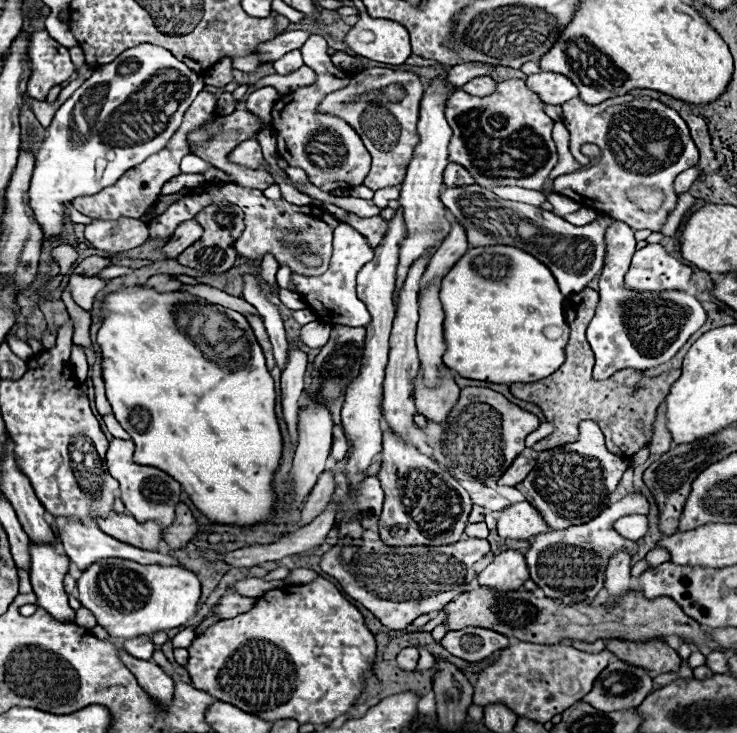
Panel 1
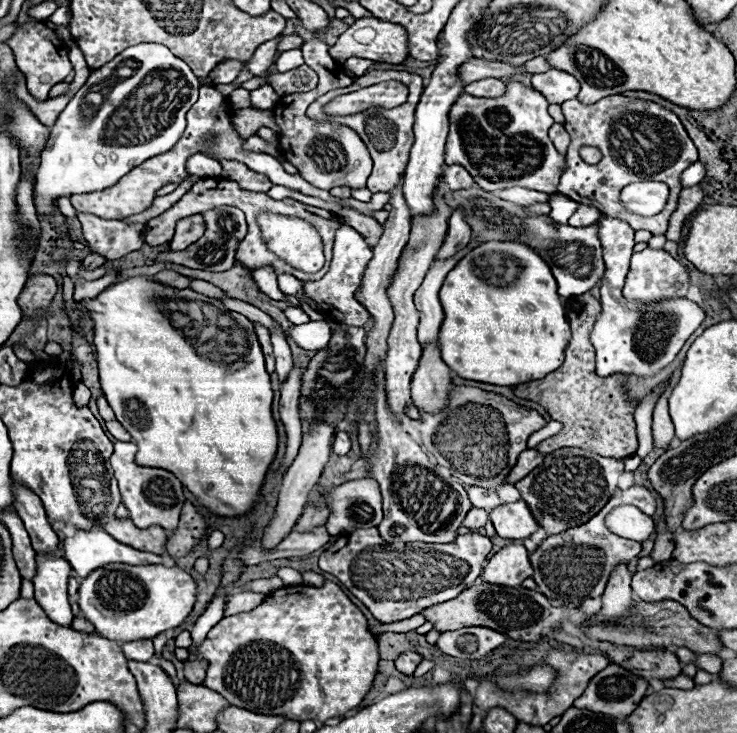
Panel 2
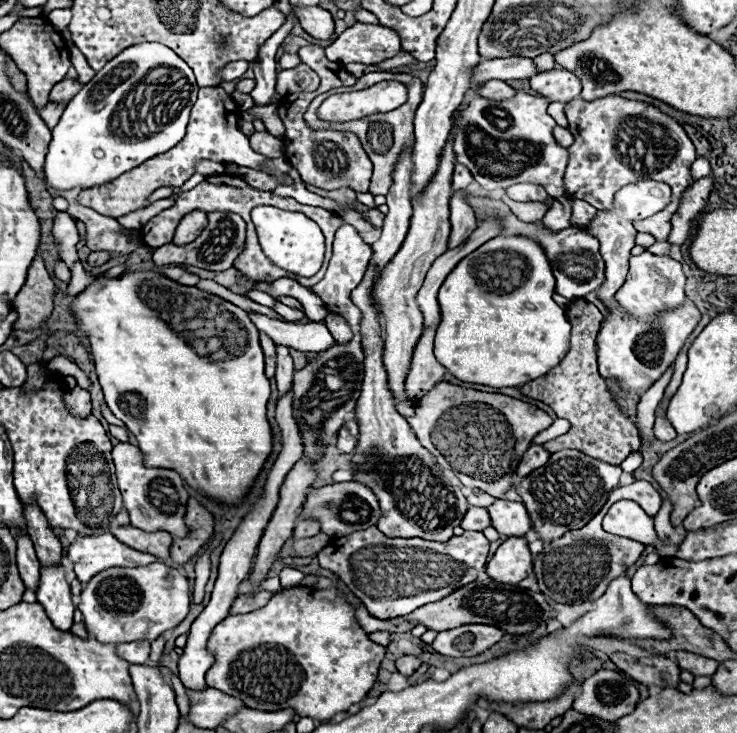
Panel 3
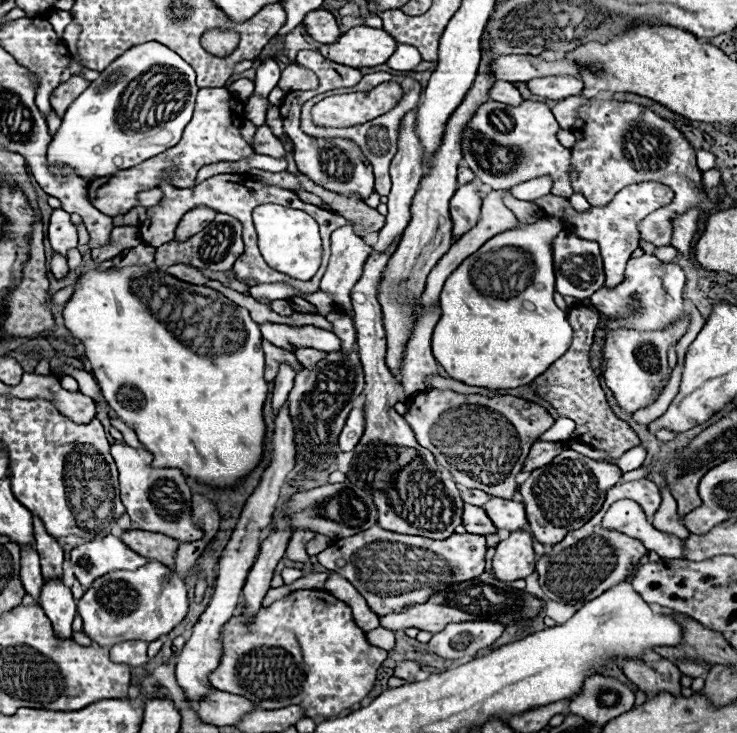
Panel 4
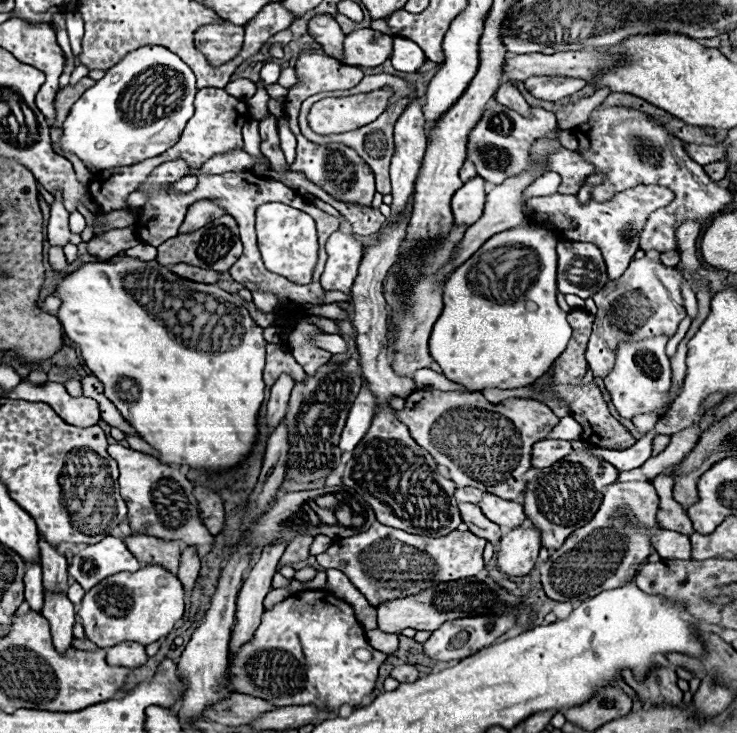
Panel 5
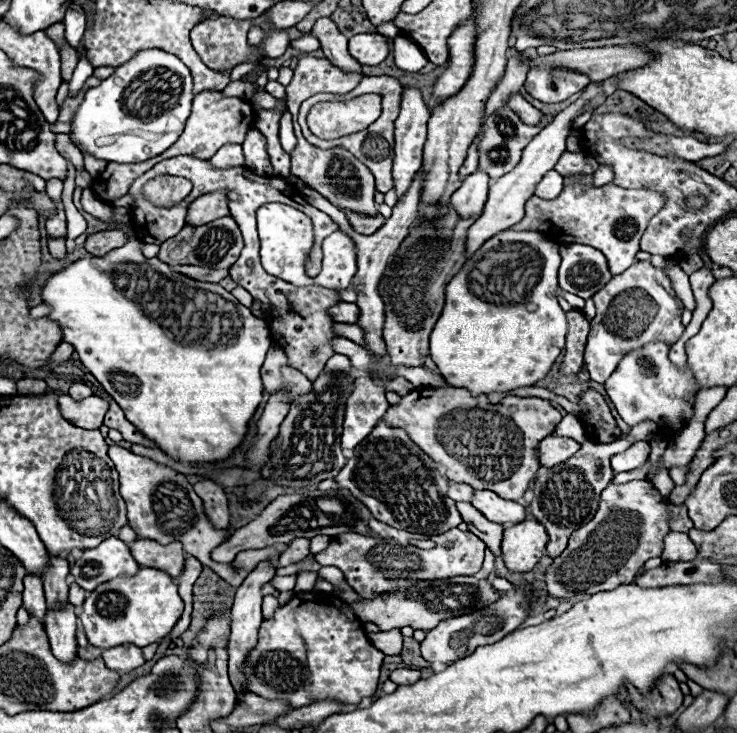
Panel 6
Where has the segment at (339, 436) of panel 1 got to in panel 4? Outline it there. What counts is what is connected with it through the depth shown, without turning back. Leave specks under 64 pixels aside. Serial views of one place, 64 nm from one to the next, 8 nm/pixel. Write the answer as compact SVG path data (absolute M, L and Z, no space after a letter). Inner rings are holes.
M356 406L350 412L350 416L348 416L348 420L346 420L346 424L344 424L342 432L340 432L338 446L340 446L342 452L352 452L354 446L358 444L362 432L364 432L364 416L362 414L364 414L362 406Z

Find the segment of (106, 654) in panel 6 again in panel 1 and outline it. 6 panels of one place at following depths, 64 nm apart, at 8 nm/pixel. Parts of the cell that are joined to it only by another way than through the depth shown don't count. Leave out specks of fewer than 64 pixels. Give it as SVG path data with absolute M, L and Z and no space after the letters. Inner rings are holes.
M136 636L124 642L124 650L140 660L150 660L152 652L154 652L154 644L148 636Z

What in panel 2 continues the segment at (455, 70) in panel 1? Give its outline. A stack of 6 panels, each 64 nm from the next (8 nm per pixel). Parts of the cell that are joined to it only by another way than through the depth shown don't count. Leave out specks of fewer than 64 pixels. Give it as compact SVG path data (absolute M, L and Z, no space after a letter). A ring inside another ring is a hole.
M470 60L460 66L458 78L464 84L470 84L472 80L482 80L482 78L504 78L514 72L524 72L524 66L516 68L512 64L502 64L502 62L488 62L488 60Z

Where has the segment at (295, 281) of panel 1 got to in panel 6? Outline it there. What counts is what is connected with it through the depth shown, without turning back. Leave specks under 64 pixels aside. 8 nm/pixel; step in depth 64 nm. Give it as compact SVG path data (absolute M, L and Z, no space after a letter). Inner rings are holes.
M336 230L324 240L322 252L322 272L312 278L312 284L346 290L356 274L356 244L350 236Z

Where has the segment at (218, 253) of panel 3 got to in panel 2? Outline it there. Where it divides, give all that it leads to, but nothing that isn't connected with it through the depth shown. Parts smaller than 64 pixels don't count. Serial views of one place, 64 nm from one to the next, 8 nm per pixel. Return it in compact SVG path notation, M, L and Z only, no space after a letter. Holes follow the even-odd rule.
M214 208L214 210L206 210L202 212L204 224L206 224L206 232L204 236L190 244L186 250L180 252L172 252L174 256L160 256L158 262L174 262L174 264L198 264L204 266L206 270L214 270L214 272L222 272L222 270L230 270L234 266L234 254L236 254L236 244L240 242L240 238L246 236L246 220L244 220L244 212L236 210L236 208Z

